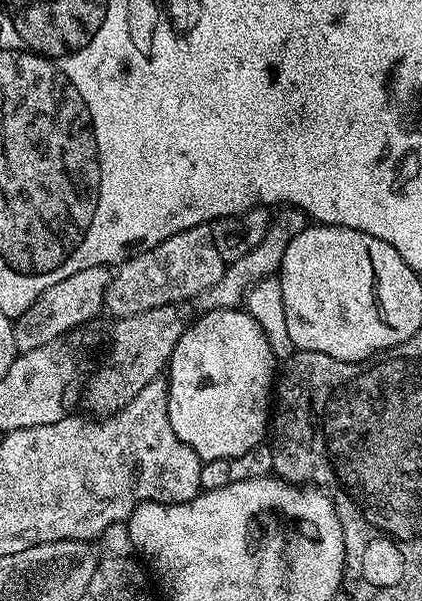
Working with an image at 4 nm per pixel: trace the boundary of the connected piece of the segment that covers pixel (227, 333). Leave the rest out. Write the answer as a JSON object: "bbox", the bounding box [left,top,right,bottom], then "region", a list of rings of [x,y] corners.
{"bbox":[166,308,278,462],"region":[[[243,308],[210,310],[198,317],[193,325],[191,322],[185,328],[166,366],[170,427],[174,427],[174,435],[186,447],[200,456],[201,462],[232,459],[261,444],[269,432],[278,362],[270,351],[270,343],[266,343],[262,327]]]}

